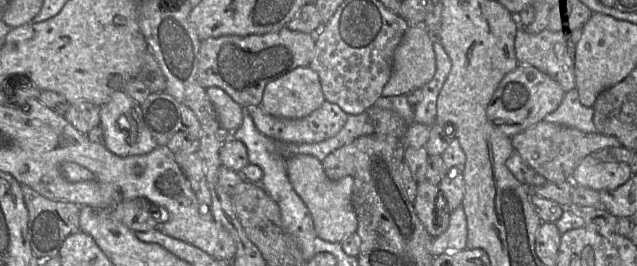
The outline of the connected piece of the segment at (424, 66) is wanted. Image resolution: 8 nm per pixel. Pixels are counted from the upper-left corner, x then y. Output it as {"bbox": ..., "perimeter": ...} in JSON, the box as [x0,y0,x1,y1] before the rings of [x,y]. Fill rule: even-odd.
{"bbox":[381,25,435,97],"perimeter":[[[423,25],[409,26],[394,52],[390,78],[381,97],[407,95],[421,89],[435,75],[433,40]]]}

